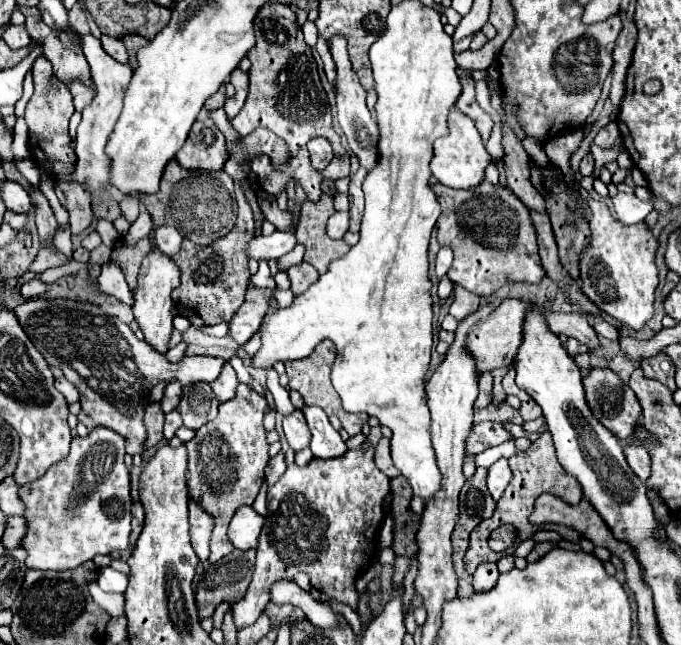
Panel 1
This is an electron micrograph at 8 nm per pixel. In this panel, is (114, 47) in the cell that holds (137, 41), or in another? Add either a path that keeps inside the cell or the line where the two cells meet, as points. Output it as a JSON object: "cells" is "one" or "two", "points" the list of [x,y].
{"cells":"two","points":[[120,38],[121,42],[123,42],[128,52],[128,64]]}

